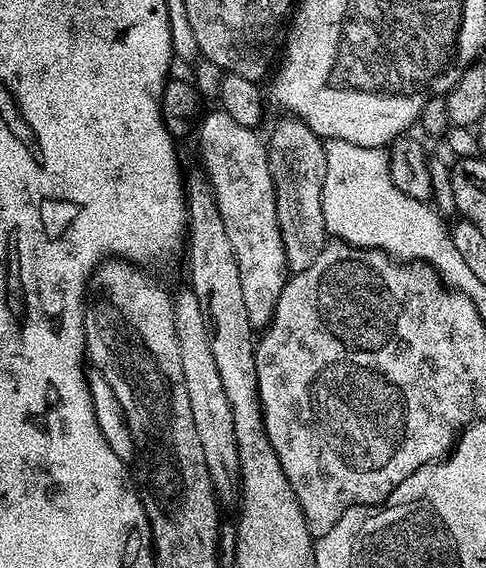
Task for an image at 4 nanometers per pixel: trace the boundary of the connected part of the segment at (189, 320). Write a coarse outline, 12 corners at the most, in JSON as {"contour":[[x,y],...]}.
{"contour":[[202,307],[172,314],[194,432],[221,502],[235,502],[236,440]]}

